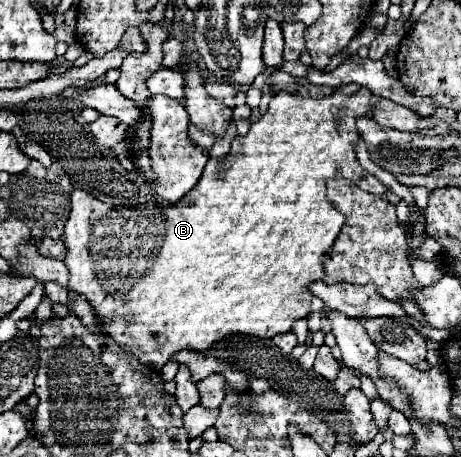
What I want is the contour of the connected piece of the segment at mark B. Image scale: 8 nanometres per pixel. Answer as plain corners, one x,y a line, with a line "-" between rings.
345,84
339,86
333,96
327,96
323,100
315,98
303,98
303,96
291,96
289,92
279,92
271,98
269,110
251,124
251,130
247,136
237,136
231,142
231,150
223,158
211,158
201,174
201,180
185,194
185,200
179,200
177,204
169,204
165,208
165,200
155,198
155,192
149,188
147,178
143,174
137,176
125,176
115,170
115,174
109,172
73,172
69,176
73,184
71,192
71,214
63,230
63,244
67,250
65,266
69,268
69,290
75,294
81,294
87,298
87,302
93,308
93,314
99,324
103,324
103,334
109,334
125,352
137,356
141,364
151,366
155,370
163,368
173,354
179,350
193,350
199,354
207,354
213,350
215,342
221,342
235,334
245,336
259,336
259,338
273,338
275,334
289,332
293,322
297,318
307,318
311,312
311,292
309,284
323,278
323,256
331,248
333,240
337,238
341,226
345,224
345,216
333,208
331,202
325,198
325,178
349,178
362,190
380,195
387,192
387,188
369,172
365,172
355,156
355,144
357,144
357,128
355,120
359,116
365,116
369,112
371,104
371,90
361,84

